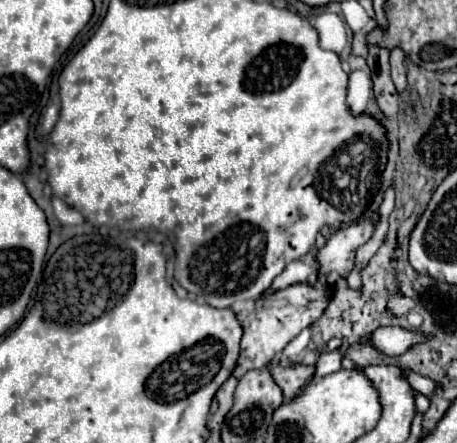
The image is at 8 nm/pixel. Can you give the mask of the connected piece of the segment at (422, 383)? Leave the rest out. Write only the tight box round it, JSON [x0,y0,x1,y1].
[413,377,435,397]

